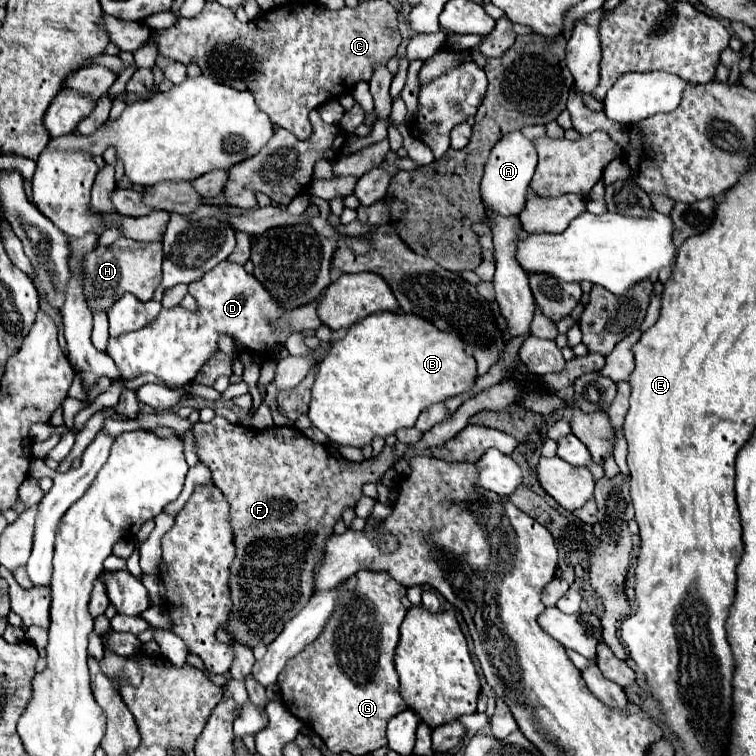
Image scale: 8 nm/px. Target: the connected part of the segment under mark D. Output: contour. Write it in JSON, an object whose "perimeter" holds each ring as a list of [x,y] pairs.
{"perimeter":[[[230,261],[218,263],[200,281],[190,283],[190,295],[198,301],[198,313],[182,307],[162,309],[158,319],[148,327],[108,341],[106,353],[114,359],[124,379],[154,373],[168,385],[186,385],[194,381],[194,375],[202,369],[202,363],[218,349],[216,343],[220,333],[242,341],[244,347],[256,353],[270,353],[274,345],[282,345],[290,335],[288,331],[272,331],[270,321],[278,319],[284,309],[272,299],[272,295],[254,275],[244,271],[242,265]]]}

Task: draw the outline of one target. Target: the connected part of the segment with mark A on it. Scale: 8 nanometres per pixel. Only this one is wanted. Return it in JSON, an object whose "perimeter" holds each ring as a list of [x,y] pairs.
{"perimeter":[[[514,131],[502,137],[484,167],[484,177],[480,183],[480,195],[488,211],[498,211],[498,215],[520,215],[526,205],[526,191],[532,181],[536,169],[536,149],[530,139],[526,139],[520,131]]]}

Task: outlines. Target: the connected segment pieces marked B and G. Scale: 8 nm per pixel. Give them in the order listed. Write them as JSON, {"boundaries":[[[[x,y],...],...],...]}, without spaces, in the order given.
{"boundaries":[[[[372,313],[352,325],[344,335],[336,337],[326,359],[320,361],[316,383],[312,387],[312,403],[308,417],[312,425],[340,445],[364,447],[374,437],[394,435],[396,429],[414,427],[418,415],[448,397],[470,393],[478,373],[472,355],[466,355],[462,339],[454,331],[440,331],[426,319],[406,313]]],[[[358,571],[338,585],[338,611],[326,621],[322,635],[304,651],[292,657],[278,675],[280,697],[290,713],[322,737],[332,753],[348,751],[350,755],[366,755],[386,745],[386,723],[392,715],[406,709],[400,697],[400,681],[394,671],[394,649],[398,645],[398,627],[406,617],[400,599],[406,587],[394,581],[386,571]]]]}

